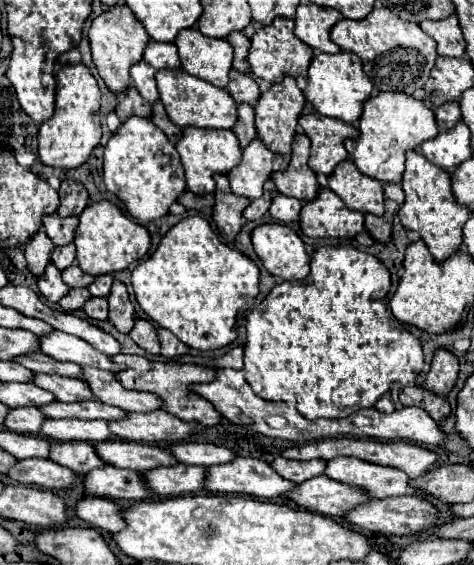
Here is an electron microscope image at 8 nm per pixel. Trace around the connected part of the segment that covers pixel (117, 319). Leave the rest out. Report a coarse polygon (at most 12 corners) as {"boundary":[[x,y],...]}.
{"boundary":[[114,280],[108,296],[112,324],[132,330],[136,316],[124,282]]}

